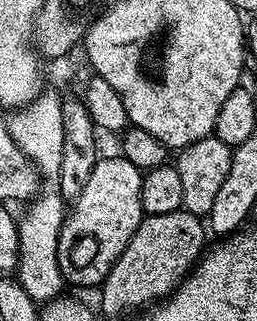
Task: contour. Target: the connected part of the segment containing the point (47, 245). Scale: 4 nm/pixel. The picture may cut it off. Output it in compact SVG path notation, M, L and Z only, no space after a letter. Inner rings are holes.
M44 189L26 203L27 211L18 215L19 224L19 268L17 277L21 288L29 292L36 304L49 304L64 293L65 279L61 264L57 260L57 240L61 236L65 203L58 189Z

